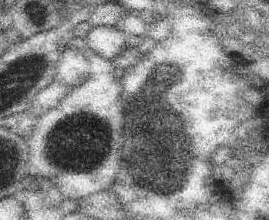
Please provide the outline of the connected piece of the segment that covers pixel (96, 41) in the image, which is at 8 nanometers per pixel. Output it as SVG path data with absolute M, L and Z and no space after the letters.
M93 26L85 35L87 47L97 55L113 60L121 51L129 47L126 37L115 26Z

